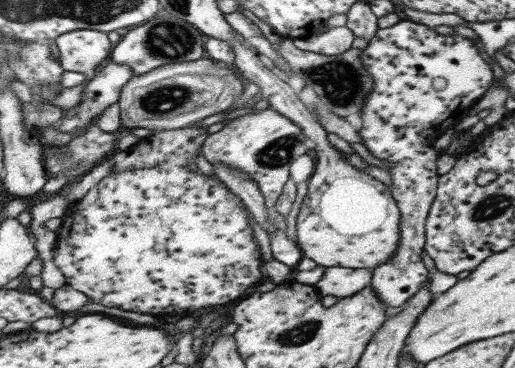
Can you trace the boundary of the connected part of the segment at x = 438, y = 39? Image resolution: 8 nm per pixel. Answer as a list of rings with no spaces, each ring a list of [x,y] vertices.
[[[398,20],[394,25],[377,28],[366,47],[359,55],[361,66],[370,74],[372,87],[359,109],[362,120],[357,130],[359,141],[376,159],[386,161],[389,167],[391,184],[390,195],[396,202],[400,215],[400,239],[398,251],[390,257],[390,263],[382,263],[372,269],[372,287],[370,289],[386,307],[398,307],[412,297],[426,282],[427,270],[421,260],[424,246],[424,220],[434,199],[439,175],[436,174],[438,153],[431,143],[447,130],[453,130],[460,119],[467,114],[470,106],[493,83],[490,65],[480,57],[478,48],[472,39],[451,34],[441,35],[428,26],[408,20]]]

